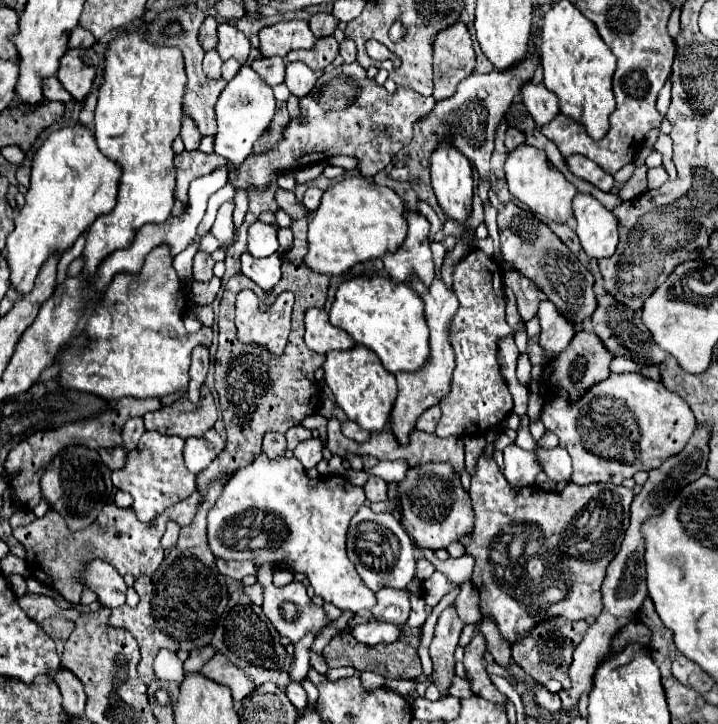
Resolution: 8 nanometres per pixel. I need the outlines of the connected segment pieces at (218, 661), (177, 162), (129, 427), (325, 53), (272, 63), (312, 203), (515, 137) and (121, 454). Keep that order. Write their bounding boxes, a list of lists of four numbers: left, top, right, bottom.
[[200,653,254,701],[174,151,226,201],[122,417,144,451],[286,35,338,71],[250,57,286,87],[302,187,322,211],[506,129,526,151],[100,447,126,469]]

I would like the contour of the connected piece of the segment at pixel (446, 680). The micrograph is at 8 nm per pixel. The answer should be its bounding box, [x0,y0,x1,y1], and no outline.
[430,607,464,697]

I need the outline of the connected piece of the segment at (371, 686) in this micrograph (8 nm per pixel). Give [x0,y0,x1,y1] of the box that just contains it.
[360,672,385,691]

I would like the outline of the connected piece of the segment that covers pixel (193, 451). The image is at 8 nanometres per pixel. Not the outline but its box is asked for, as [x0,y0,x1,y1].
[184,429,224,475]

